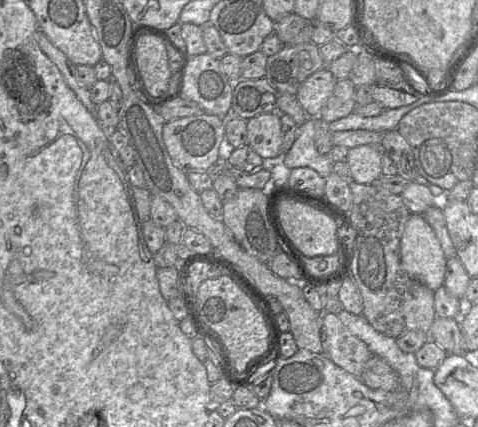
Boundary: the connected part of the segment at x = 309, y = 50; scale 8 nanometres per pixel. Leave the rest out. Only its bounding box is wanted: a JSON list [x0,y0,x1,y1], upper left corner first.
[264,42,325,95]

